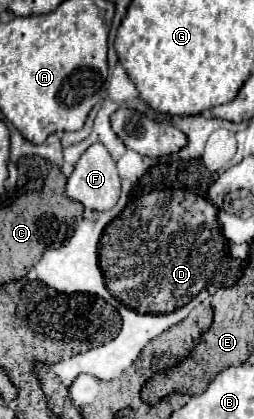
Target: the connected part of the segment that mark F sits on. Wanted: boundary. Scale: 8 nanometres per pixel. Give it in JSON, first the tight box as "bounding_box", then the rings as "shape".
{"bounding_box":[68,144,120,212],"shape":[[[92,144],[78,160],[68,178],[68,196],[96,212],[106,212],[118,202],[120,176],[102,144]]]}

